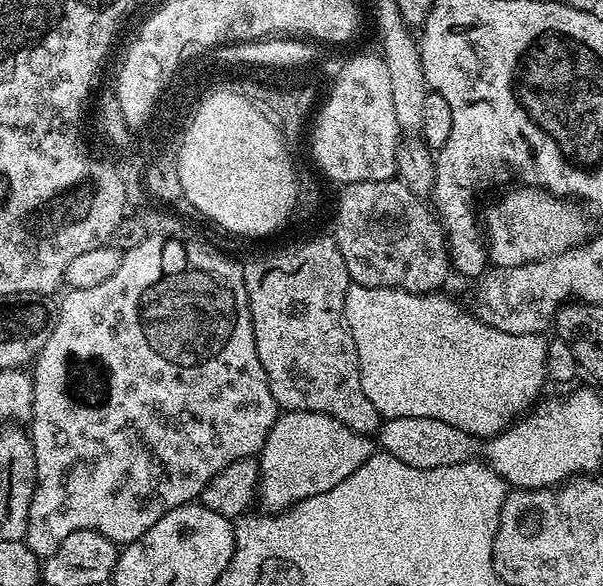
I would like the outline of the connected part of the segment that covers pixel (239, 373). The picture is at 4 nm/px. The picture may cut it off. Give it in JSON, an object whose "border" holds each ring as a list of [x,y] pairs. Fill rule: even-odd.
{"border":[[[155,235],[143,238],[139,246],[122,255],[119,270],[115,270],[115,274],[111,274],[107,282],[99,282],[99,286],[87,286],[87,290],[74,288],[66,291],[65,297],[60,297],[55,330],[51,330],[51,338],[47,338],[31,370],[31,435],[35,450],[37,485],[31,498],[24,541],[36,556],[44,558],[55,554],[55,550],[59,550],[59,542],[63,542],[67,534],[75,534],[75,530],[95,530],[118,546],[130,544],[147,530],[151,530],[151,526],[155,526],[155,522],[159,522],[163,514],[184,504],[194,503],[207,482],[211,482],[211,478],[215,478],[215,474],[219,474],[223,466],[231,466],[231,462],[239,462],[248,456],[256,457],[267,442],[273,423],[277,421],[279,409],[271,394],[263,362],[259,362],[259,354],[255,350],[255,334],[247,302],[247,286],[241,273],[242,265],[217,252],[184,248],[181,242],[177,238]]]}

